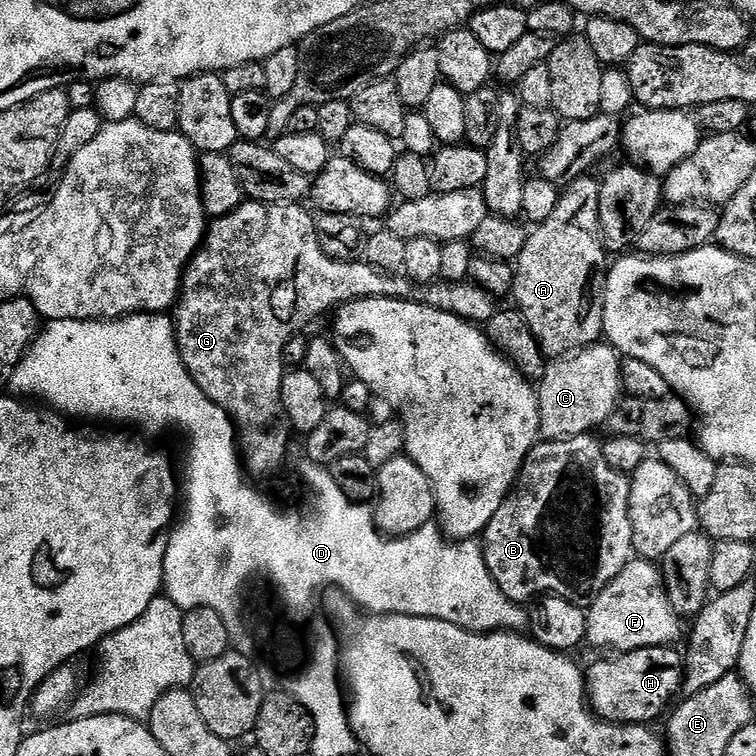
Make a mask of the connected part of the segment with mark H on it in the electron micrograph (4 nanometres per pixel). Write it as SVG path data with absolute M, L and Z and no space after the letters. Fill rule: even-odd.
M672 646L639 648L630 654L630 658L596 660L587 665L586 695L592 711L611 724L648 726L653 723L651 720L658 719L660 715L663 717L684 683L684 656L676 650Z

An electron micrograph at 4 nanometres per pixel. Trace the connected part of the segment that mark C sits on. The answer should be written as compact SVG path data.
M597 342L580 348L576 352L567 352L547 361L544 376L538 382L540 397L540 435L545 441L570 439L575 436L595 433L595 428L603 429L608 423L610 414L614 414L617 404L622 399L620 382L620 361L622 357L611 344Z

